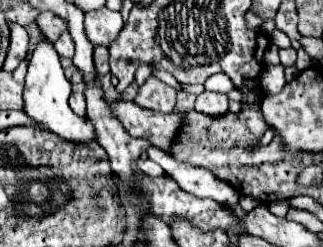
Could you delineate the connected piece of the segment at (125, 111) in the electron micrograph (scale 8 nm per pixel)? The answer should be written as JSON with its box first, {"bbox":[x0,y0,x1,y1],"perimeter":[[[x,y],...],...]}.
{"bbox":[110,101,186,151],"perimeter":[[[116,101],[110,107],[132,137],[144,137],[162,151],[170,151],[182,125],[186,123],[184,113],[164,115],[164,113],[142,109],[136,103],[126,103],[126,101]]]}

